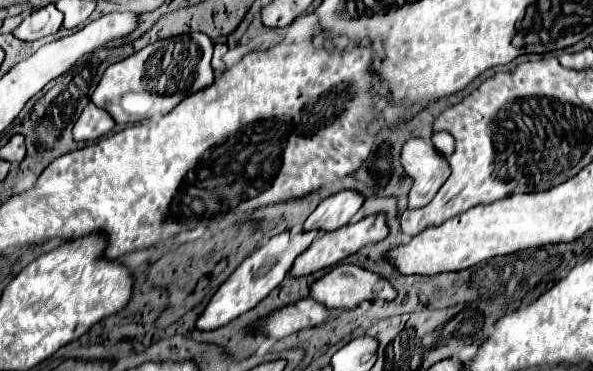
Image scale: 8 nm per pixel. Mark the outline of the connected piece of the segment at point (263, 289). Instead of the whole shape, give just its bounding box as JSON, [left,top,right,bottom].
[195,232,317,332]

